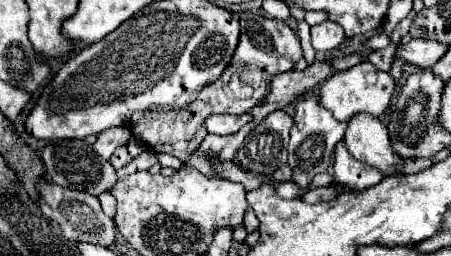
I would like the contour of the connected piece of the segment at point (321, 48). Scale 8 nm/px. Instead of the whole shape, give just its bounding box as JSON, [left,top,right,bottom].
[311,21,345,53]

